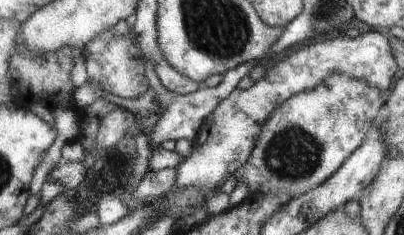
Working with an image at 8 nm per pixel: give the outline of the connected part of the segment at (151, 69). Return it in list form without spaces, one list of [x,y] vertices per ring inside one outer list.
[[[145,59],[147,61],[147,72],[148,79],[151,87],[155,89],[155,95],[157,95],[157,101],[159,101],[159,105],[163,107],[163,111],[161,111],[161,119],[155,123],[153,132],[148,137],[148,146],[150,151],[155,151],[157,147],[161,147],[161,143],[163,141],[167,141],[167,139],[187,139],[190,141],[191,145],[197,141],[197,137],[199,137],[199,131],[203,127],[205,120],[217,109],[217,106],[223,101],[227,99],[229,95],[233,93],[237,89],[237,85],[239,85],[239,81],[248,75],[249,71],[253,69],[254,66],[259,65],[259,60],[255,59],[255,61],[249,61],[247,63],[243,63],[243,65],[237,66],[235,69],[228,71],[222,77],[222,81],[214,87],[202,87],[199,91],[179,95],[178,93],[169,91],[159,77],[157,77],[157,69],[155,69],[155,63],[151,61],[151,59]]]

